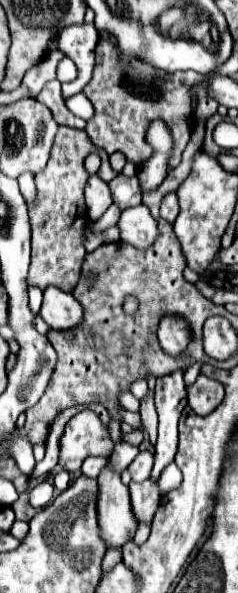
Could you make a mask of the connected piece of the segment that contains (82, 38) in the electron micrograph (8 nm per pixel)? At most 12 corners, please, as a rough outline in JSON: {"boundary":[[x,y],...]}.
{"boundary":[[93,24],[61,30],[59,50],[79,70],[63,84],[63,100],[81,92],[95,66],[99,32]]}

